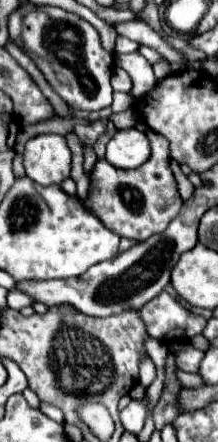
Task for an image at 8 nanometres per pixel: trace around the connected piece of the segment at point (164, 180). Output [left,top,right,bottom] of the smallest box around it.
[83,130,183,242]

